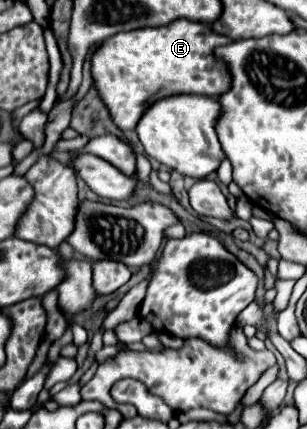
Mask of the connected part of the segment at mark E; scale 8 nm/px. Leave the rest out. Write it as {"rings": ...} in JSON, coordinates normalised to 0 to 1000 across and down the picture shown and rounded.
{"rings":[[[612,44],[560,49],[560,58],[534,63],[378,77],[339,91],[293,133],[300,193],[371,291],[397,305],[423,305],[443,296],[469,254],[521,226],[580,217],[704,226],[743,212],[743,161],[697,133],[697,114],[736,100],[749,100],[749,91],[684,72],[671,54]]]}

